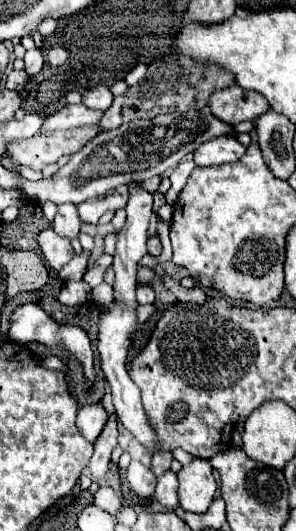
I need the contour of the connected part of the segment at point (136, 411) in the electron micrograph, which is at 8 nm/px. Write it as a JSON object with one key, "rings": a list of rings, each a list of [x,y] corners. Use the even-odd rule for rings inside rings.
{"rings":[[[133,181],[129,185],[129,201],[127,201],[125,211],[127,211],[127,223],[117,235],[117,251],[113,257],[113,269],[115,269],[113,297],[115,299],[99,315],[97,349],[101,355],[101,369],[113,391],[113,405],[115,405],[115,413],[117,413],[119,421],[123,423],[125,429],[129,429],[135,435],[135,439],[141,445],[145,445],[149,451],[157,451],[157,437],[155,437],[155,431],[147,425],[139,387],[131,381],[131,377],[127,373],[127,351],[131,345],[131,337],[137,331],[137,307],[139,307],[139,303],[135,299],[135,291],[137,291],[135,275],[137,275],[139,259],[147,253],[147,247],[145,247],[147,227],[149,227],[149,219],[153,213],[153,195],[149,191],[145,191],[137,181]]]}

